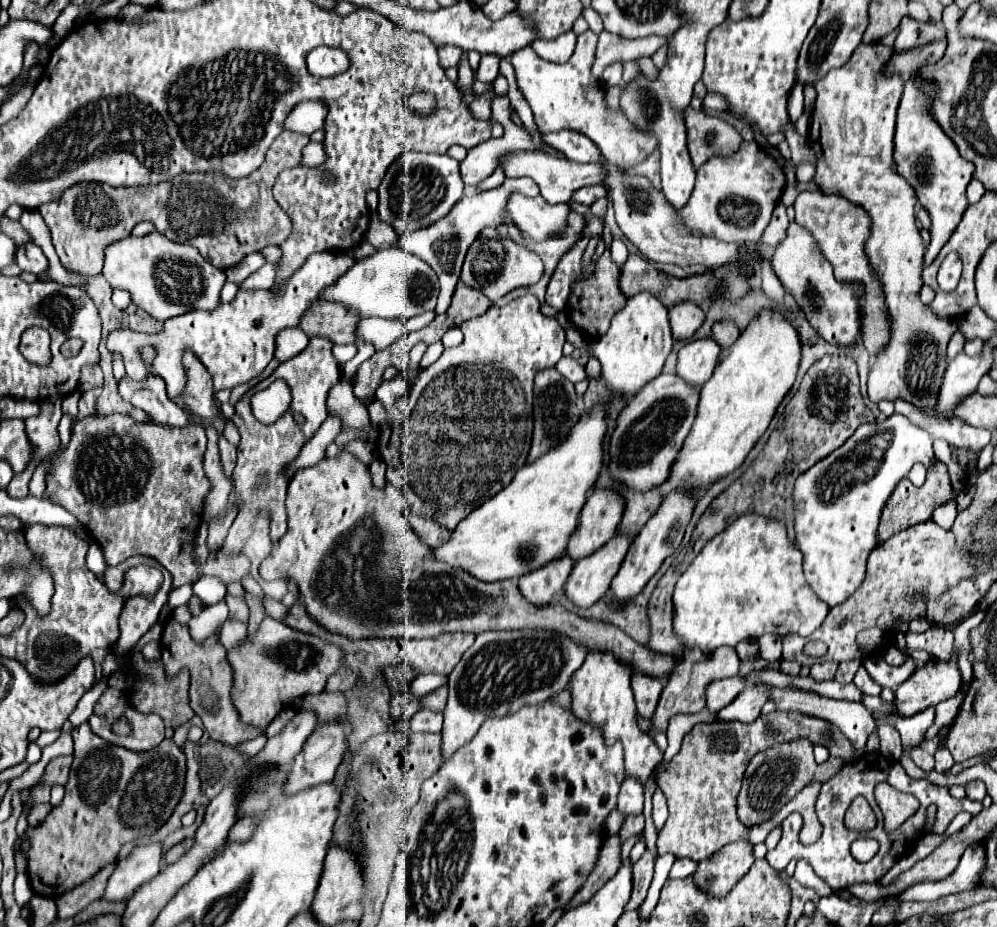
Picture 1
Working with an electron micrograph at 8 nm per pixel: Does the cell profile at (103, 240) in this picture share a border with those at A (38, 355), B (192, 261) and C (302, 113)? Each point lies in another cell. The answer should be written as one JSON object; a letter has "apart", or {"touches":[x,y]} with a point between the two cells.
{"A":"apart","B":{"touches":[193,246]},"C":{"touches":[295,132]}}

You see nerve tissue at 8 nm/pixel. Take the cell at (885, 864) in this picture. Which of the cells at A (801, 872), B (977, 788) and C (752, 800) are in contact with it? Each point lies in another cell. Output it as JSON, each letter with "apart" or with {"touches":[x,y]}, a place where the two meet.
{"A":{"touches":[816,874]},"B":{"touches":[973,798]},"C":{"touches":[834,774]}}

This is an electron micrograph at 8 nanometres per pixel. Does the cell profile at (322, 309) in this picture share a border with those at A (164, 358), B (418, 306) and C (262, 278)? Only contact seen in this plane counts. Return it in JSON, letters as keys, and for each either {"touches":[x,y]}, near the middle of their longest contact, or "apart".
{"A":{"touches":[306,310]},"B":{"touches":[343,304]},"C":"apart"}

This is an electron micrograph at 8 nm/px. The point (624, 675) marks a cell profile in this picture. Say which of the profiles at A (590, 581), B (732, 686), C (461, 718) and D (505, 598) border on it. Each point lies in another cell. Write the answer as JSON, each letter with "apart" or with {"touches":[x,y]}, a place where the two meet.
{"A":"apart","B":"apart","C":{"touches":[580,666]},"D":{"touches":[615,656]}}

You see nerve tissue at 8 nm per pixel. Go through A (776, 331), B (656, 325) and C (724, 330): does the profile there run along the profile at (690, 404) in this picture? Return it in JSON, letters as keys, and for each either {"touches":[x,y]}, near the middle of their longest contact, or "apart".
{"A":{"touches":[686,436]},"B":{"touches":[646,383]},"C":"apart"}

